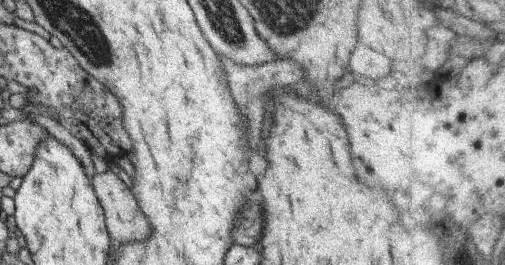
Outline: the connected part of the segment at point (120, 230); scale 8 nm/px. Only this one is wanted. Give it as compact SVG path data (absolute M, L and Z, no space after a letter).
M106 170L90 180L96 199L102 208L104 225L109 238L115 242L139 242L149 236L147 218L143 218L135 198L127 186Z

